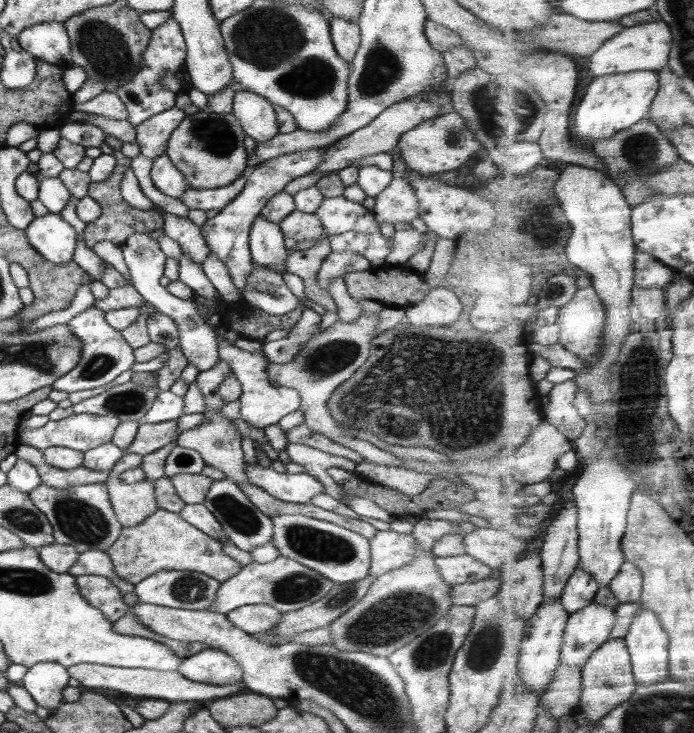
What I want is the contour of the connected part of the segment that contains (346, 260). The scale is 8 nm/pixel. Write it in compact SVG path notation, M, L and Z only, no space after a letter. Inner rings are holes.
M330 253L322 262L319 273L317 274L317 284L329 292L329 280L337 276L352 271L363 271L371 269L370 261L366 260L365 255L356 253Z

